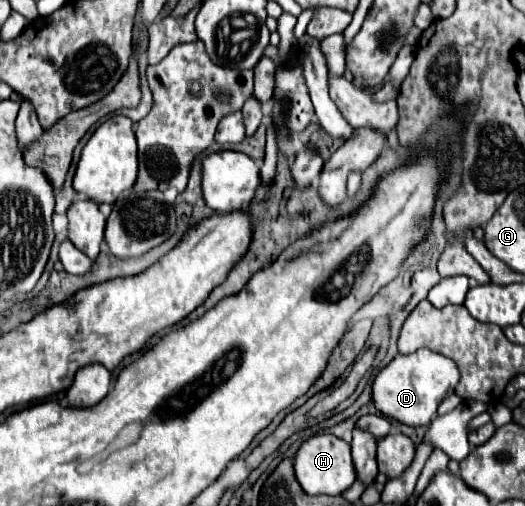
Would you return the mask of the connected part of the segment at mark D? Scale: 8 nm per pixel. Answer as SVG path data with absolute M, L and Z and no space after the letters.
M418 349L410 355L396 355L374 379L372 395L376 409L392 417L404 425L428 425L436 417L438 405L454 393L456 385L460 381L458 365L436 351L430 349Z

